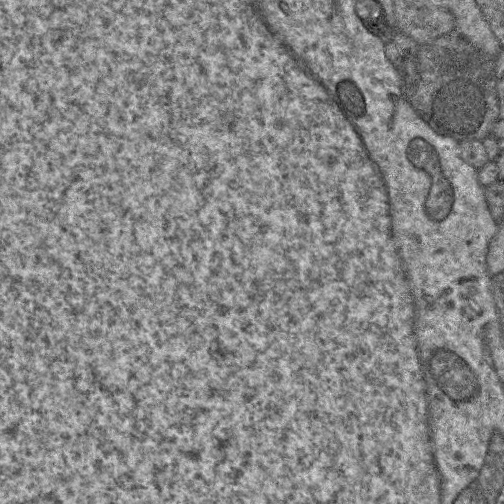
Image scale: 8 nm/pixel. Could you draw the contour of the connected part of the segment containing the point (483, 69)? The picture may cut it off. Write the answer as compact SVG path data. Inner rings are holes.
M452 31L420 44L413 56L396 67L405 98L437 134L458 142L483 141L500 120L494 58Z

